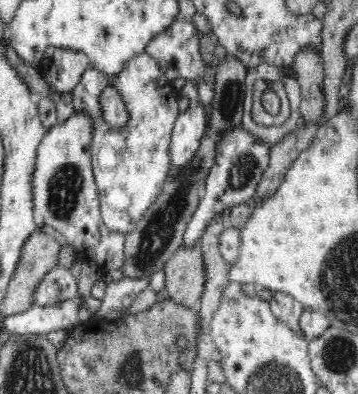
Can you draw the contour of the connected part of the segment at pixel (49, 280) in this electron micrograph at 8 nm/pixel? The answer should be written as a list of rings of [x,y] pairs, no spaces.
[[[61,264],[57,265],[35,290],[35,303],[48,305],[77,293],[77,277]]]

